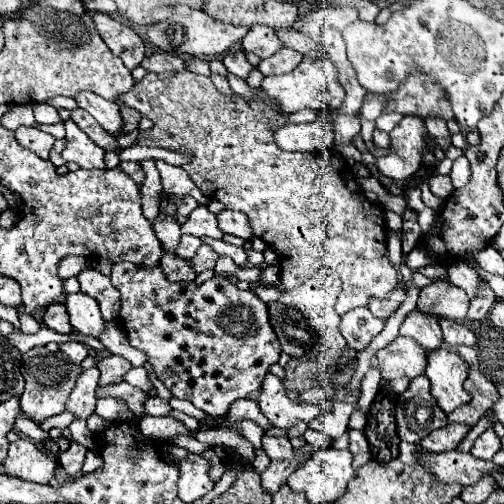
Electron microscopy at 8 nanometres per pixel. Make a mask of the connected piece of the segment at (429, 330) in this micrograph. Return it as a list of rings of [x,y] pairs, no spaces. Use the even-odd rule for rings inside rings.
[[[416,310],[410,312],[406,316],[406,320],[402,322],[400,336],[412,338],[416,344],[420,344],[422,348],[428,348],[428,350],[440,348],[440,344],[444,342],[436,316],[424,316]]]

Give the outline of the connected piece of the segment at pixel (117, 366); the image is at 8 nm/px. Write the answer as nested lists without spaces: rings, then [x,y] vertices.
[[[106,356],[96,366],[100,370],[100,386],[120,382],[122,374],[126,374],[132,368],[132,364],[122,356]]]

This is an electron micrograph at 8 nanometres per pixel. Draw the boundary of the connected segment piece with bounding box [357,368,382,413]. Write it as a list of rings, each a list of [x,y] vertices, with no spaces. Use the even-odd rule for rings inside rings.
[[[370,368],[364,376],[364,380],[361,382],[361,394],[360,399],[357,402],[357,408],[367,413],[376,394],[378,394],[378,388],[380,388],[380,372],[376,372],[376,368]]]

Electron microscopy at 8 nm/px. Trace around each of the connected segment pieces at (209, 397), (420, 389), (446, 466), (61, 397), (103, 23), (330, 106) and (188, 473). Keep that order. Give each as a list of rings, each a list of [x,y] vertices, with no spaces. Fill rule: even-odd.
[[[130,262],[114,264],[110,278],[112,286],[120,292],[122,298],[120,320],[130,344],[148,356],[148,362],[154,368],[158,380],[176,398],[192,402],[210,416],[224,416],[230,404],[258,392],[270,366],[280,358],[280,342],[270,326],[268,304],[262,302],[252,290],[244,292],[220,276],[214,276],[202,286],[172,284],[164,280],[160,266],[144,268]]]
[[[424,374],[412,378],[406,392],[396,398],[394,416],[398,436],[406,442],[418,442],[432,430],[448,424],[444,410],[430,394],[430,382]]]
[[[422,452],[422,458],[426,460],[426,466],[430,466],[436,476],[440,476],[442,482],[460,482],[464,486],[478,482],[486,474],[494,476],[498,464],[492,460],[478,460],[472,454],[462,454],[462,452],[444,452],[444,454],[428,454]]]
[[[46,346],[30,350],[22,356],[22,368],[24,380],[26,380],[26,390],[20,398],[20,410],[34,422],[42,422],[48,416],[64,412],[64,402],[68,394],[72,392],[78,374],[82,368],[78,364],[72,364],[64,352],[50,352]]]
[[[96,12],[92,16],[96,30],[102,38],[108,38],[108,48],[124,60],[124,66],[128,70],[134,70],[142,64],[144,60],[144,40],[130,28],[124,26],[122,22],[114,20],[108,14]]]
[[[314,50],[314,52],[304,54],[302,62],[288,74],[266,76],[262,80],[262,88],[278,100],[282,110],[288,110],[288,112],[298,112],[302,108],[334,110],[336,106],[342,106],[344,96],[346,96],[344,84],[340,82],[340,72],[324,50]]]
[[[162,446],[162,452],[166,454],[164,458],[176,466],[180,466],[180,500],[184,502],[194,502],[198,498],[202,498],[206,492],[210,492],[214,488],[214,480],[210,478],[210,460],[198,456],[198,454],[190,454],[184,462],[174,462],[172,456],[168,456],[168,448]]]

